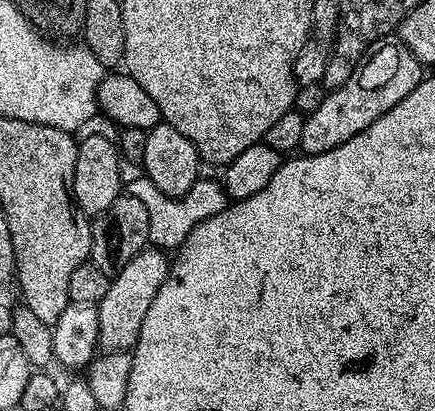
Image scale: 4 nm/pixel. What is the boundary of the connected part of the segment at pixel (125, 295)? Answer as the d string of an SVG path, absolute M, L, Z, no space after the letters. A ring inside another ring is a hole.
M146 248L127 263L123 272L111 279L106 295L96 305L99 312L99 343L106 351L125 352L137 345L147 308L151 308L151 300L155 300L163 280L167 280L170 265L171 258L165 250Z

